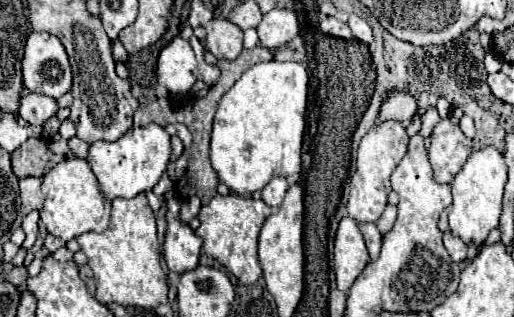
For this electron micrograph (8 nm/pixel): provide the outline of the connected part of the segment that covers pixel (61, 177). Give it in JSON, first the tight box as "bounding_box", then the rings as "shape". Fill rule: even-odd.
{"bounding_box":[41,158,111,242],"shape":[[[67,158],[59,162],[43,176],[43,188],[47,198],[41,210],[41,222],[45,224],[49,234],[67,242],[85,232],[103,232],[109,226],[111,202],[99,190],[99,182],[87,160]]]}

